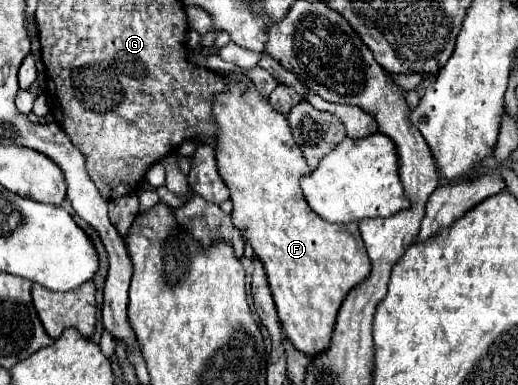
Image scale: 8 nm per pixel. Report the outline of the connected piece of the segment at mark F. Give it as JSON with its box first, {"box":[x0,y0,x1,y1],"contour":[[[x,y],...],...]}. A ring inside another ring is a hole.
{"box":[213,74,371,356],"contour":[[[225,74],[221,76],[227,82],[229,92],[219,94],[213,104],[213,118],[219,126],[217,130],[217,164],[219,174],[223,176],[225,184],[231,190],[231,202],[233,202],[233,214],[235,226],[241,228],[243,238],[249,240],[255,254],[263,262],[269,278],[269,286],[275,298],[275,306],[279,312],[279,320],[283,326],[283,332],[291,340],[291,344],[303,352],[305,356],[319,356],[319,352],[327,350],[331,344],[331,334],[335,328],[337,312],[345,300],[345,296],[359,286],[363,280],[367,280],[367,274],[371,272],[371,262],[359,232],[357,224],[327,224],[325,220],[319,220],[315,212],[309,208],[299,180],[307,174],[311,174],[307,160],[299,148],[299,144],[293,140],[289,122],[283,114],[273,112],[271,104],[261,98],[253,86],[253,82],[243,74]],[[239,80],[247,82],[249,90],[241,92]]]}

